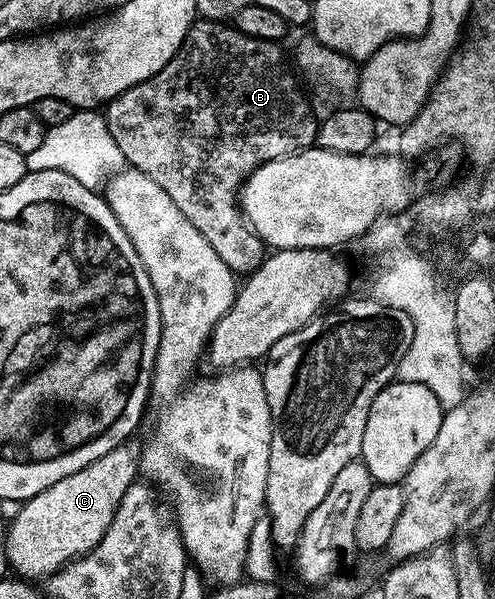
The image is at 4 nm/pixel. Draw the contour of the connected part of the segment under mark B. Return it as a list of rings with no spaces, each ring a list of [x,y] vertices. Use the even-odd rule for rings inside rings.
[[[194,19],[189,26],[189,32],[185,35],[185,41],[181,43],[180,50],[174,54],[171,62],[167,62],[167,66],[163,66],[163,70],[159,70],[151,78],[123,90],[123,94],[119,94],[114,100],[109,101],[103,112],[107,126],[111,130],[111,138],[115,138],[115,146],[119,146],[126,165],[147,174],[147,178],[151,178],[151,182],[159,182],[159,186],[163,186],[163,190],[167,190],[167,194],[171,194],[171,202],[175,202],[175,206],[179,206],[179,210],[183,210],[187,222],[191,222],[191,226],[195,226],[195,230],[199,230],[199,234],[203,234],[203,238],[207,238],[211,250],[215,250],[215,254],[219,254],[219,258],[223,258],[223,262],[227,262],[227,266],[235,274],[248,274],[255,271],[265,261],[267,255],[267,246],[254,234],[241,212],[239,193],[242,184],[259,166],[284,156],[294,156],[296,152],[314,147],[317,142],[318,117],[313,117],[313,108],[309,105],[304,90],[297,85],[297,80],[293,77],[294,69],[287,56],[287,61],[285,61],[281,47],[280,43],[271,40],[251,38],[240,32],[237,27],[230,26],[220,20]]]

